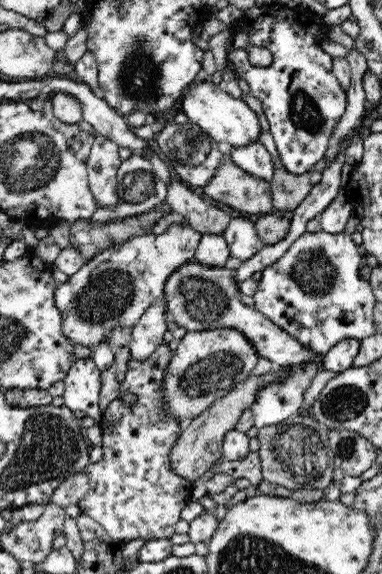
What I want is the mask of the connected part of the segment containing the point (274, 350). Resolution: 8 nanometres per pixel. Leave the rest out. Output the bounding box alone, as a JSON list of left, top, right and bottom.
[162,258,314,368]

